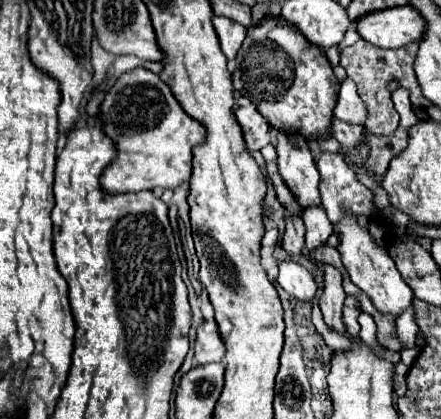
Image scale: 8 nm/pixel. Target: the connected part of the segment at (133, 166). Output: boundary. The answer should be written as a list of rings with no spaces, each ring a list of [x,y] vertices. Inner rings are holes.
[[[144,67],[122,73],[104,93],[100,121],[102,131],[116,145],[116,157],[100,177],[102,191],[108,195],[178,187],[192,175],[192,147],[206,137],[206,129],[182,111],[170,87]]]

